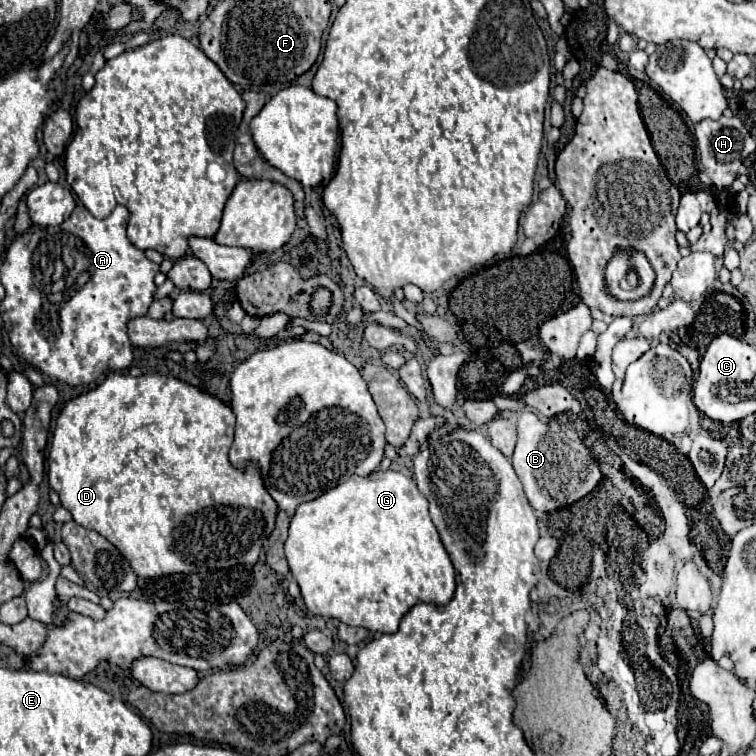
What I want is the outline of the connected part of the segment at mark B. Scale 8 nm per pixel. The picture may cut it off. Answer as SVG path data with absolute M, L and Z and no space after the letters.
M523 410L519 414L517 428L519 428L519 438L515 452L511 456L511 464L523 482L529 504L537 512L559 510L581 500L603 478L597 460L591 456L591 452L579 438L577 440L561 438L559 434L551 432L551 428L543 424L535 412Z

